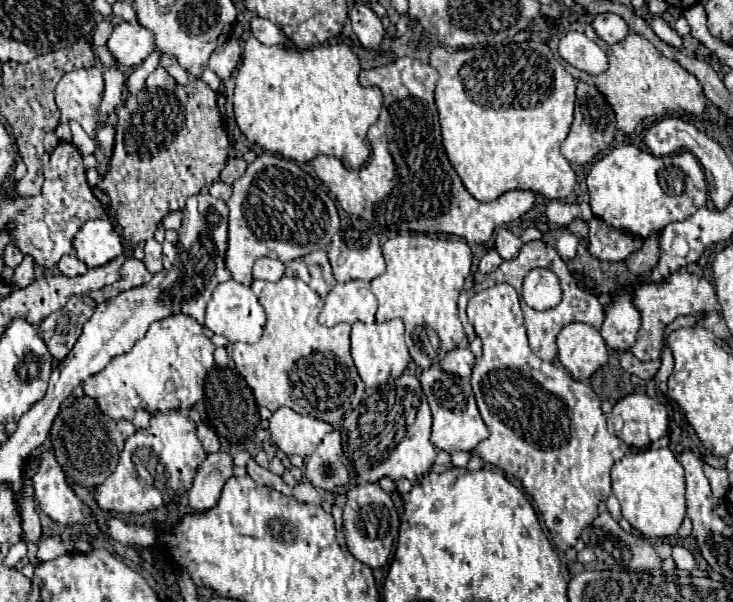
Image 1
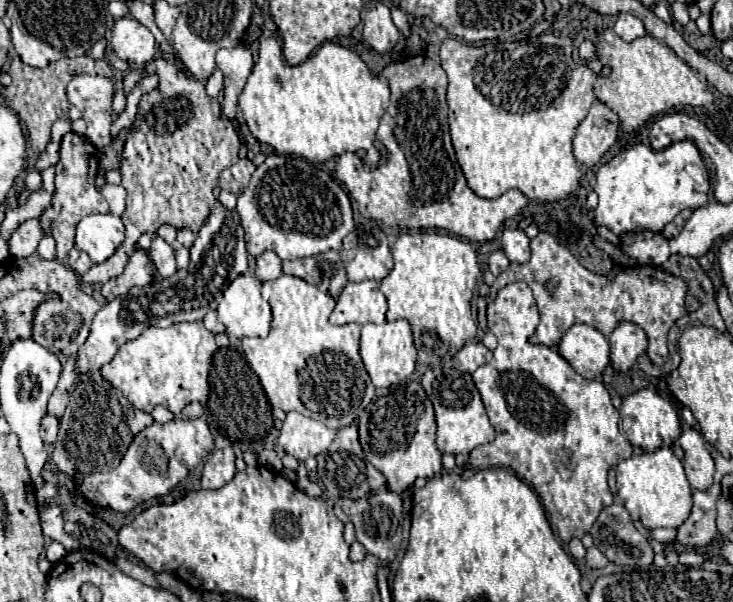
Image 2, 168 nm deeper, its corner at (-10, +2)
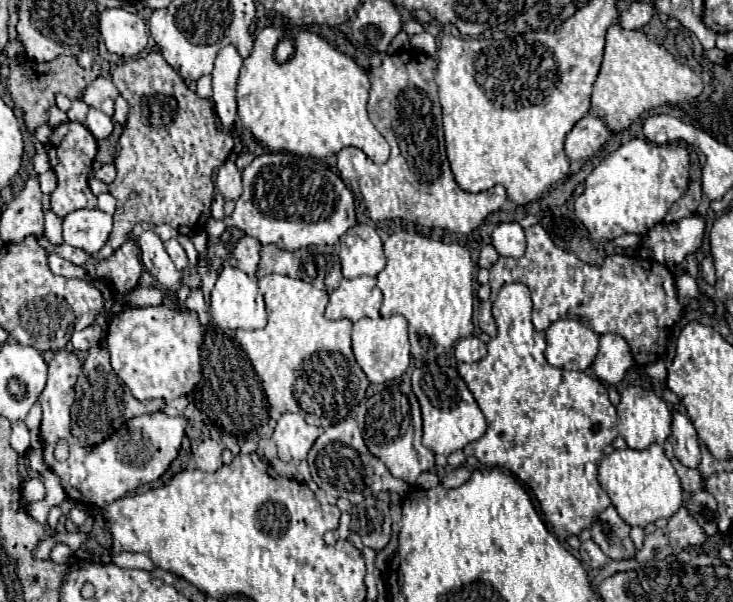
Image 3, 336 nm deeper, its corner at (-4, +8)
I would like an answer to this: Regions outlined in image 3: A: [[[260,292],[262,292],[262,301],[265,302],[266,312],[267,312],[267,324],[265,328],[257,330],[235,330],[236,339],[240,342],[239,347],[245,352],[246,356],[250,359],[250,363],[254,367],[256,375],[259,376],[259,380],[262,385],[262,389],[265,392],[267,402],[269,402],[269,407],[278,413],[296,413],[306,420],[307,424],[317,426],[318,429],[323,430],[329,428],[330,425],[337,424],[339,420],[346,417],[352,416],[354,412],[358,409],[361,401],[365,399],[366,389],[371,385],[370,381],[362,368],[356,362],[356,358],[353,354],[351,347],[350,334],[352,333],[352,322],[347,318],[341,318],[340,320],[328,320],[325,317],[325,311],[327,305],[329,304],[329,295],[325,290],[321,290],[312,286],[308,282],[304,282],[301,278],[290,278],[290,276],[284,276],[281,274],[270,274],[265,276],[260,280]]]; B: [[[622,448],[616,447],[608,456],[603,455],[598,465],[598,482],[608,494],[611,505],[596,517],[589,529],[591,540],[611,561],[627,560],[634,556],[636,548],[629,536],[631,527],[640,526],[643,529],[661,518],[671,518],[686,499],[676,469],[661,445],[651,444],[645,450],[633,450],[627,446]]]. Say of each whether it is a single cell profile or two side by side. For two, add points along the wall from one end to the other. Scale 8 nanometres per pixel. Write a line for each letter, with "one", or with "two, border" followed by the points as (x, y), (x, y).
A: one
B: two, border (610, 505), (620, 516), (630, 527)

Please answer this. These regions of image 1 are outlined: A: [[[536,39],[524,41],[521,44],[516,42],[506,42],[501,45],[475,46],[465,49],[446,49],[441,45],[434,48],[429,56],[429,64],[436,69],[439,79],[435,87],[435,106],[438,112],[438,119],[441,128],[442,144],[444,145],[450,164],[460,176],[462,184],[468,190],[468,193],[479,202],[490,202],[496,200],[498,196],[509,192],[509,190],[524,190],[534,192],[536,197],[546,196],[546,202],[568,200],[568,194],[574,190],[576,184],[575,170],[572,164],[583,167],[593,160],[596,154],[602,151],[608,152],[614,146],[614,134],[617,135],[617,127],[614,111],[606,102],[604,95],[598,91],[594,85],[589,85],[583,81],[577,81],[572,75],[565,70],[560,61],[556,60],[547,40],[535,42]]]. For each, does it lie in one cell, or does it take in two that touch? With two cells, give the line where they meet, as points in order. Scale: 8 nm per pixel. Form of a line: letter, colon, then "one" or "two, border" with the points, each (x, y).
A: two, border (577, 81), (573, 119), (568, 133), (560, 145), (560, 153), (571, 164)

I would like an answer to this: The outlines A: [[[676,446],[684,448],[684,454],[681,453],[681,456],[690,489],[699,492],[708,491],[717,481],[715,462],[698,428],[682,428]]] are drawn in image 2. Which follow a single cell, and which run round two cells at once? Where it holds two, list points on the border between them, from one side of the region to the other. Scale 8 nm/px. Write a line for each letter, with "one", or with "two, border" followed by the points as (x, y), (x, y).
A: one

